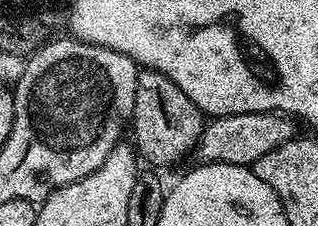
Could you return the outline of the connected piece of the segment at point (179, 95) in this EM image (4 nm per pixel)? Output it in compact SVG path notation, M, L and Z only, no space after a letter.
M149 69L139 70L132 120L132 143L145 162L147 159L158 167L166 167L169 163L184 158L189 151L191 154L198 144L198 138L202 136L203 126L201 109L167 75Z

